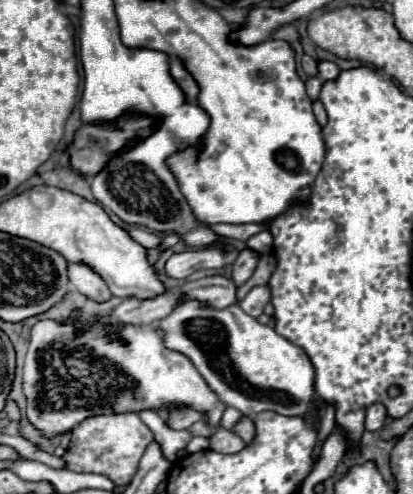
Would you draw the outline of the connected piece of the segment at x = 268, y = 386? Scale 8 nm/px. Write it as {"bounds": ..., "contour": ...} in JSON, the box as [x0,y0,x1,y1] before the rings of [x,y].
{"bounds":[155,303,323,429],"contour":[[[181,303],[167,319],[161,319],[155,325],[163,327],[167,335],[167,347],[171,347],[173,351],[183,351],[183,355],[187,355],[195,363],[195,369],[203,375],[203,379],[207,379],[209,387],[229,407],[235,407],[249,417],[261,411],[273,411],[285,417],[313,415],[313,427],[319,429],[319,409],[323,407],[323,401],[315,401],[315,367],[311,359],[301,347],[281,337],[273,327],[261,325],[239,305],[227,307],[227,311],[215,311],[203,309],[199,307],[199,303]]]}

